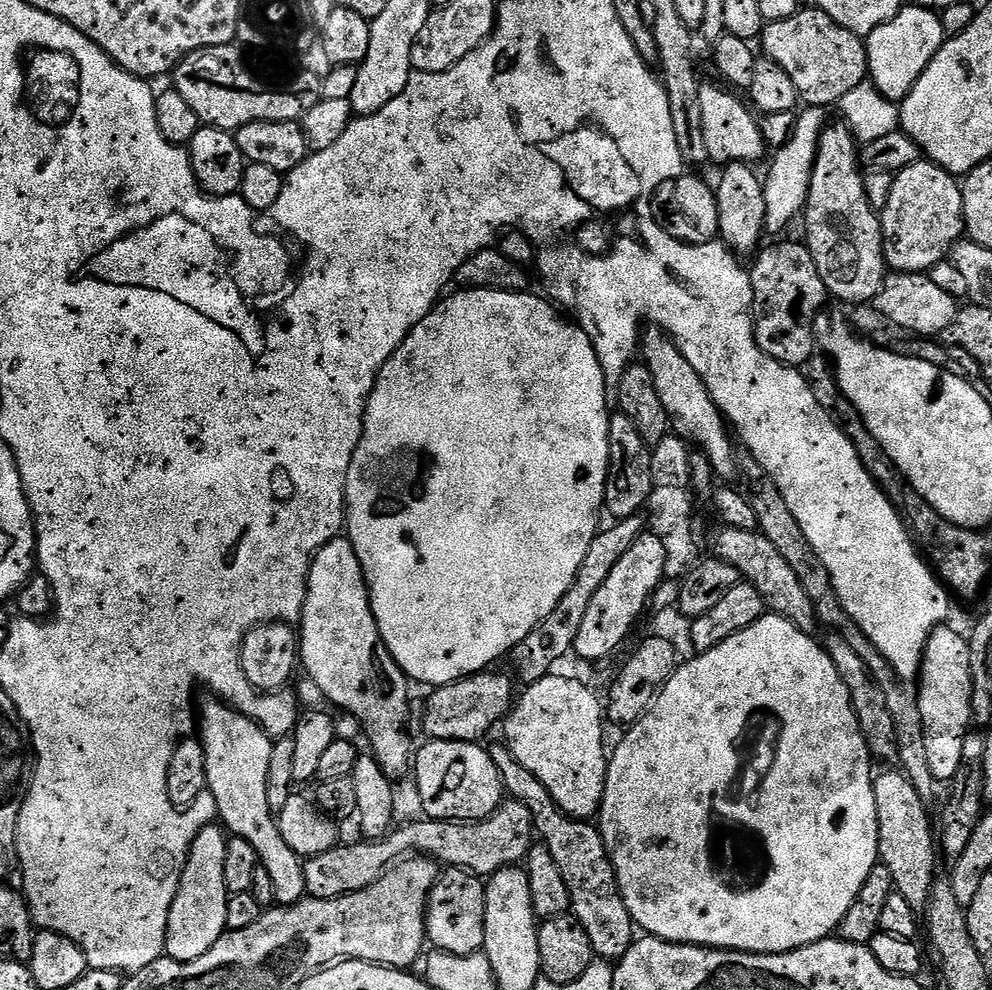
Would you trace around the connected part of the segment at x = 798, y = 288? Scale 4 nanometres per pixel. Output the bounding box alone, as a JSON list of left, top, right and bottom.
[750,240,830,366]

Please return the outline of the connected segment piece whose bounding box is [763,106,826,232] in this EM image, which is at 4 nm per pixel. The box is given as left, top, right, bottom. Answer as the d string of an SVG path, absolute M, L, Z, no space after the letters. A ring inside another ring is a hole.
M808 106L796 117L796 125L786 142L786 146L775 149L771 153L772 165L768 168L768 176L763 177L764 193L766 194L767 227L780 232L796 215L805 211L808 202L808 191L811 186L811 174L815 166L816 151L819 138L826 125L825 109Z

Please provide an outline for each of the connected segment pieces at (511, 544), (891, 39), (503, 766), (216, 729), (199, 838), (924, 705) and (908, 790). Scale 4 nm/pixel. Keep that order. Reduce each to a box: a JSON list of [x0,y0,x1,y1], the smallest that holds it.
[[344,288,610,686],[865,4,945,102],[490,743,634,962],[198,698,305,906],[164,826,228,962],[915,626,974,782],[872,771,938,910]]

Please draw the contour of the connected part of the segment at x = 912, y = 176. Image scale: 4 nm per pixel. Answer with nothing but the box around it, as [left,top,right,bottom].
[879,158,965,273]

